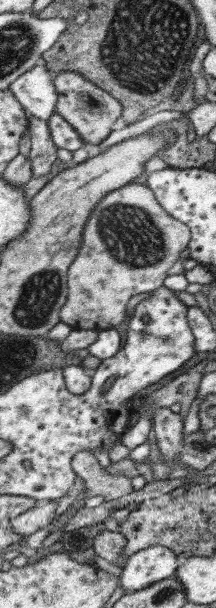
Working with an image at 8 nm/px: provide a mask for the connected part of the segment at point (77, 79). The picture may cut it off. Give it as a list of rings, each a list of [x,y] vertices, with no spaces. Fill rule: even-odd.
[[[72,70],[63,71],[60,73],[52,73],[52,83],[57,93],[57,100],[55,105],[55,113],[57,113],[64,121],[68,122],[74,128],[74,131],[79,135],[79,139],[82,139],[83,143],[97,144],[100,141],[104,141],[105,137],[110,133],[110,127],[114,119],[121,115],[121,105],[116,103],[114,98],[110,99],[109,93],[106,93],[103,89],[96,87],[91,81],[88,81],[83,75],[73,72]],[[92,95],[98,95],[98,97],[104,97],[108,99],[110,103],[106,101],[94,101],[94,107],[100,107],[102,111],[98,113],[98,109],[92,111],[90,109],[84,109],[86,105],[86,99],[88,103],[92,103]]]

